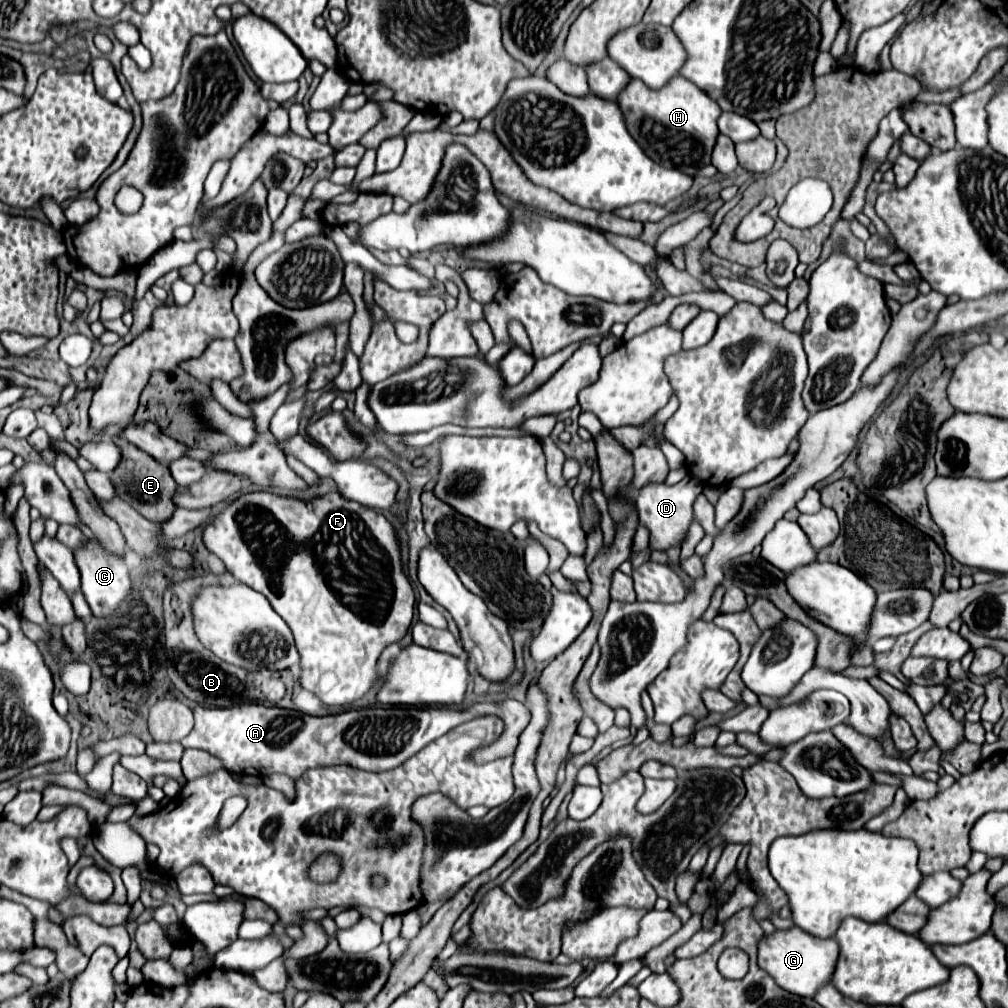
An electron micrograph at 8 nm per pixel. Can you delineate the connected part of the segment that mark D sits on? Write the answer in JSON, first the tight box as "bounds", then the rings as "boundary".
{"bounds":[635,477,703,551],"boundary":[[[685,477],[681,483],[673,486],[667,485],[647,485],[643,487],[635,501],[637,501],[637,513],[639,513],[639,523],[647,527],[649,531],[649,549],[655,551],[669,551],[671,547],[681,547],[685,541],[685,535],[689,531],[689,525],[695,521],[693,513],[693,503],[697,495],[703,491],[703,483],[693,477]]]}

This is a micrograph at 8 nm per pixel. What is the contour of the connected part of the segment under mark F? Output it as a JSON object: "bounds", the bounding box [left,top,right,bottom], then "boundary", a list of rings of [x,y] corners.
{"bounds":[203,491,415,705],"boundary":[[[255,491],[255,493],[245,493],[239,499],[235,499],[233,503],[229,503],[205,529],[203,529],[203,543],[205,547],[215,553],[227,567],[227,571],[241,583],[249,585],[251,589],[263,593],[271,607],[285,619],[285,623],[289,625],[293,637],[295,637],[295,647],[301,655],[301,675],[299,675],[299,683],[303,689],[311,691],[313,695],[317,695],[325,705],[351,705],[355,699],[361,699],[369,687],[375,683],[377,679],[377,659],[379,653],[391,645],[397,643],[405,637],[411,619],[413,619],[413,607],[415,607],[415,593],[411,583],[407,581],[405,573],[403,573],[403,565],[401,565],[401,547],[399,547],[399,537],[391,525],[391,521],[387,521],[379,511],[365,507],[361,503],[349,501],[345,499],[341,493],[329,493],[325,497],[317,497],[317,499],[309,499],[309,501],[301,501],[301,499],[293,499],[293,497],[281,497],[281,495],[273,495],[267,491]]]}

